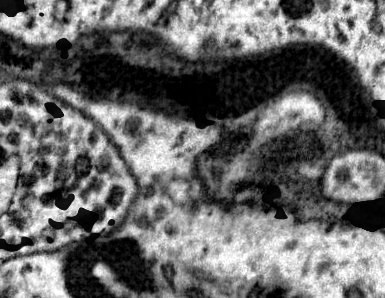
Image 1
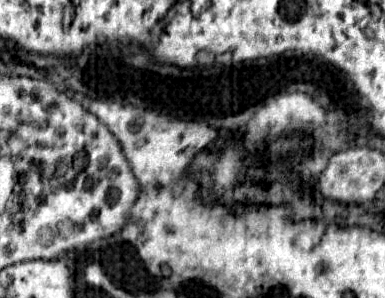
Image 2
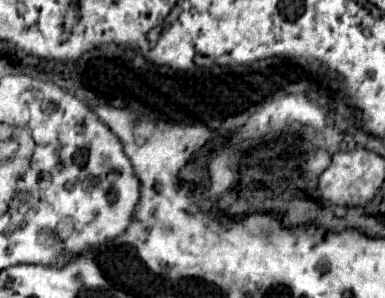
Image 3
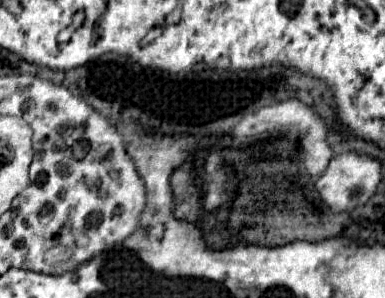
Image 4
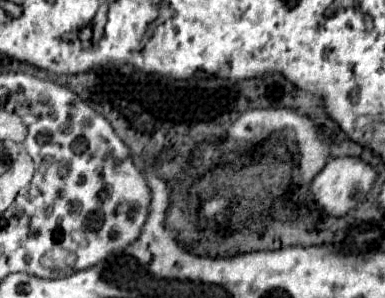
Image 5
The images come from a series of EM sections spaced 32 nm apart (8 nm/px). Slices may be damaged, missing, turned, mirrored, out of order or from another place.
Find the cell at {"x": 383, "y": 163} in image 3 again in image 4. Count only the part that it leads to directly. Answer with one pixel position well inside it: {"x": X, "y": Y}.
{"x": 351, "y": 180}

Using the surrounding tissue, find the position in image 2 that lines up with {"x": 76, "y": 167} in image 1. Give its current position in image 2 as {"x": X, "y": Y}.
{"x": 73, "y": 165}

